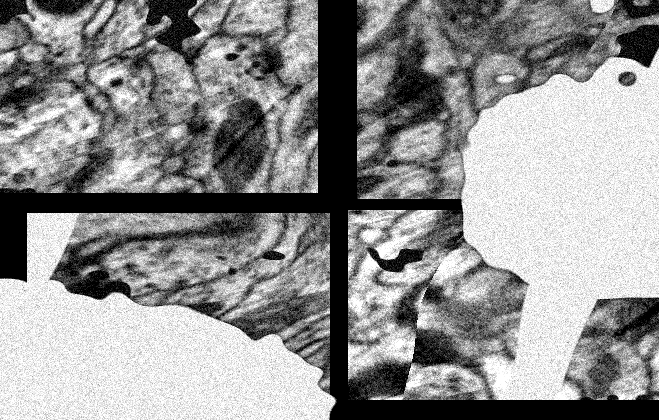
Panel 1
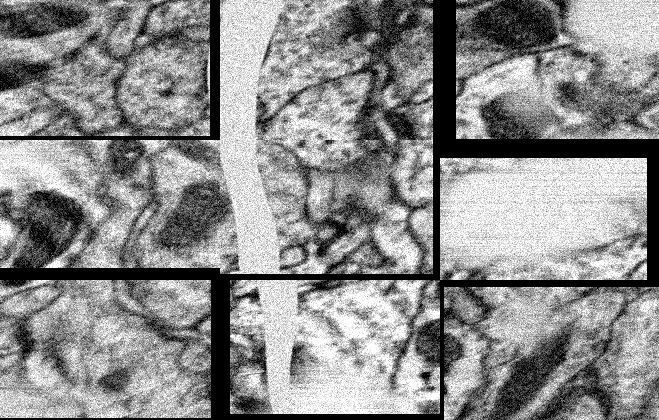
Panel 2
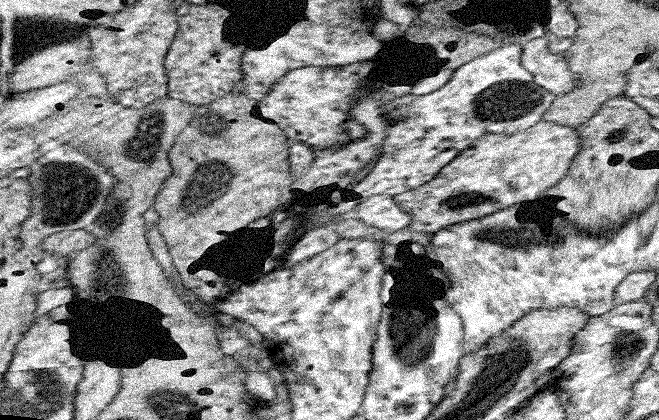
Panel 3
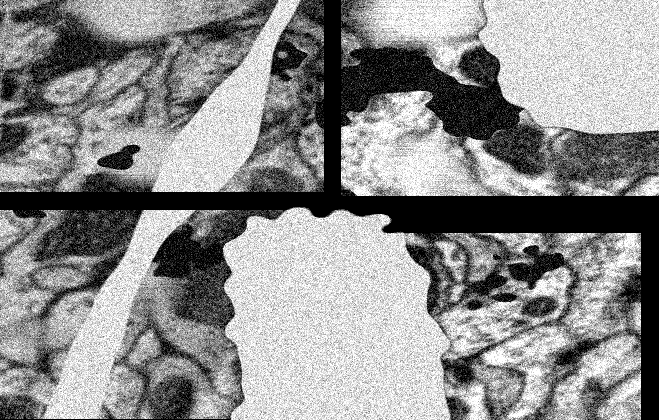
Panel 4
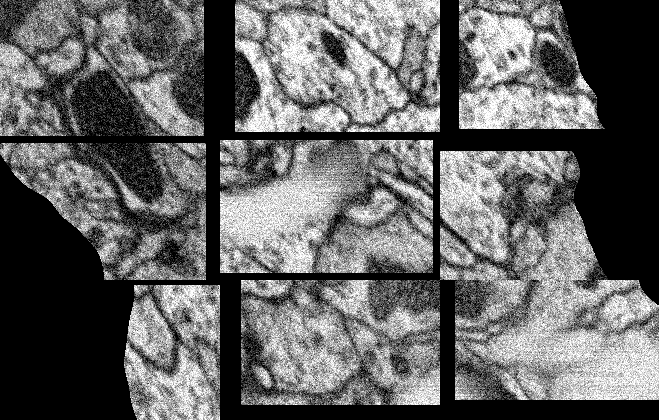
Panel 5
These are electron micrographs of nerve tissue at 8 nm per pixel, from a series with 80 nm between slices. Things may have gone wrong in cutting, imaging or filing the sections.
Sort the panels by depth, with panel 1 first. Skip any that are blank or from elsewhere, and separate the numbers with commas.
1, 4, 5, 2, 3

